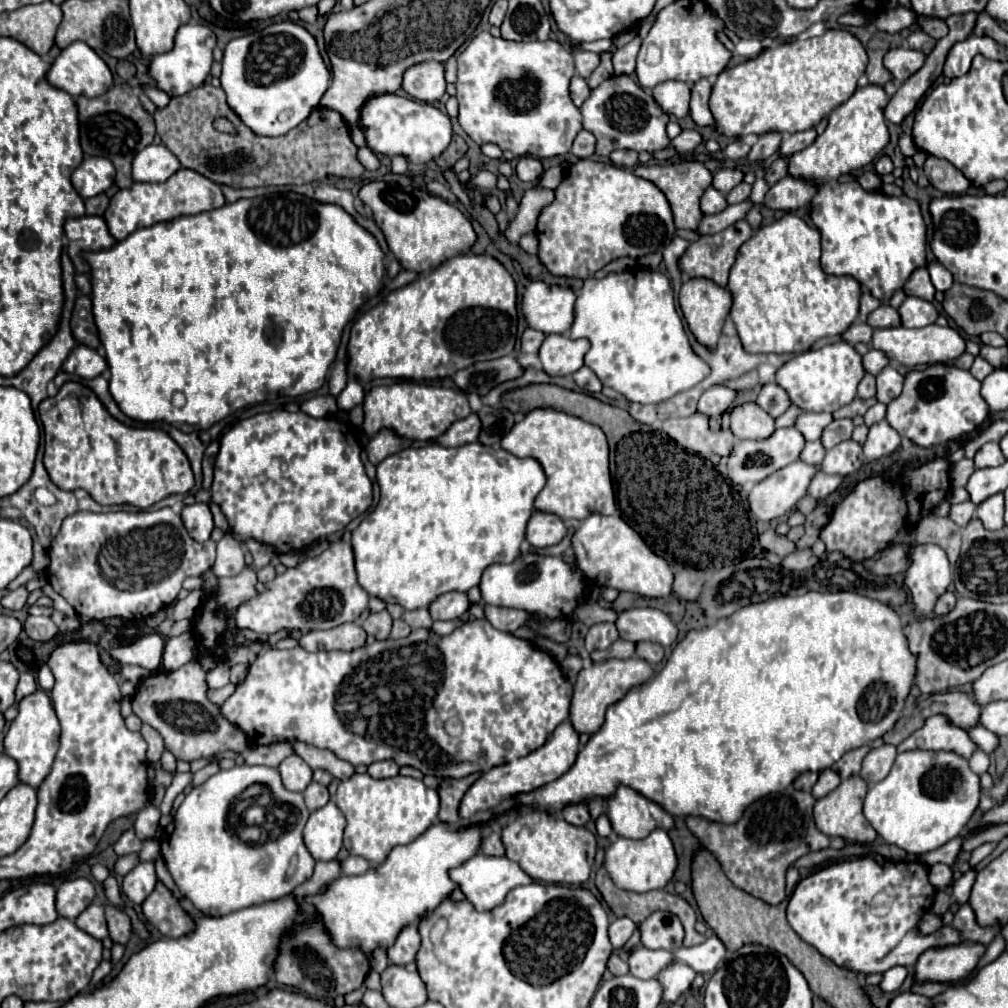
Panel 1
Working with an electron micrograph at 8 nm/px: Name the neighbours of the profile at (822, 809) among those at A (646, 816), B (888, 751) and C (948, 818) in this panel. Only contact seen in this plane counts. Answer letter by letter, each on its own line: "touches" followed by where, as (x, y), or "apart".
A: apart
B: touches (864, 780)
C: touches (865, 816)

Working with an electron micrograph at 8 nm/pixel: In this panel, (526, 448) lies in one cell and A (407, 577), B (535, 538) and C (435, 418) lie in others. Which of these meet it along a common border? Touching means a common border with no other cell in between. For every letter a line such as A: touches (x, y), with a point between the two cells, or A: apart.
A: touches (539, 465)
B: touches (550, 513)
C: apart

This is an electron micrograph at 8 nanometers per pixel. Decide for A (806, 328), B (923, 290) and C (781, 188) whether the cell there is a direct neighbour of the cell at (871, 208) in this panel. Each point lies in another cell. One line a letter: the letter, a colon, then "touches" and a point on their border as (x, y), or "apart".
A: touches (828, 273)
B: touches (911, 274)
C: touches (813, 196)

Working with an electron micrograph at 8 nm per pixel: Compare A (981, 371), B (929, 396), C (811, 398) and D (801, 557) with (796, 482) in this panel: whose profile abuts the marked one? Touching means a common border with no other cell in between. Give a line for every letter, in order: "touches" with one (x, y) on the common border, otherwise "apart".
A: apart
B: apart
C: apart
D: apart

